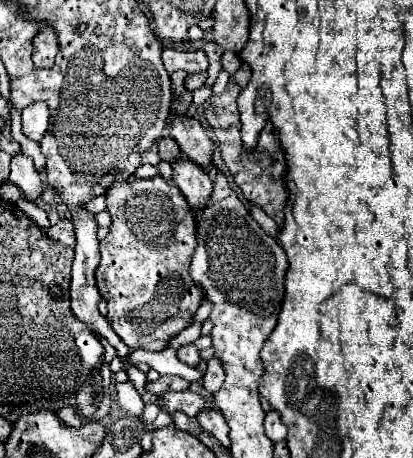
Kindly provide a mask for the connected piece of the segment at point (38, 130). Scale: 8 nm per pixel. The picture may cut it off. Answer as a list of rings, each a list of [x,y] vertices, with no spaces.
[[[44,102],[30,104],[22,110],[22,132],[32,140],[40,140],[48,130],[48,106]]]

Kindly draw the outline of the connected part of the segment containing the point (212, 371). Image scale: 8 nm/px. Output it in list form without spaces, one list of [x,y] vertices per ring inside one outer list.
[[[210,358],[208,360],[208,370],[206,370],[206,376],[204,376],[204,388],[214,394],[224,382],[224,368],[222,368],[222,362],[218,358]]]

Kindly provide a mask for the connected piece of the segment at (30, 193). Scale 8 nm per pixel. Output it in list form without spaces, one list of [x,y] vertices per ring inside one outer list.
[[[18,154],[12,158],[12,164],[10,164],[12,172],[10,172],[10,182],[16,184],[28,202],[34,202],[40,194],[42,194],[42,178],[40,178],[40,172],[34,168],[32,160],[24,154]]]

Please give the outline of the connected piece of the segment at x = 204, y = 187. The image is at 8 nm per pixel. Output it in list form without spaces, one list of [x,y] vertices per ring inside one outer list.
[[[186,156],[172,162],[172,168],[174,168],[174,182],[180,188],[180,192],[184,194],[190,208],[194,212],[204,208],[212,194],[212,188],[214,188],[208,174],[200,166],[192,164]]]

